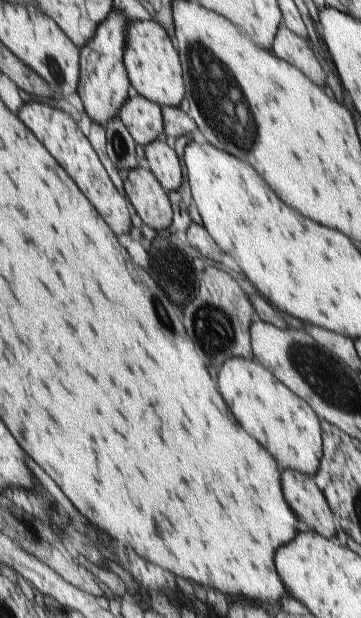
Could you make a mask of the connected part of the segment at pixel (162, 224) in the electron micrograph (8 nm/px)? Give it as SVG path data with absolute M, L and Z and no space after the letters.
M140 166L123 174L125 193L134 203L138 216L146 226L165 234L173 221L173 208L167 192L152 171Z

